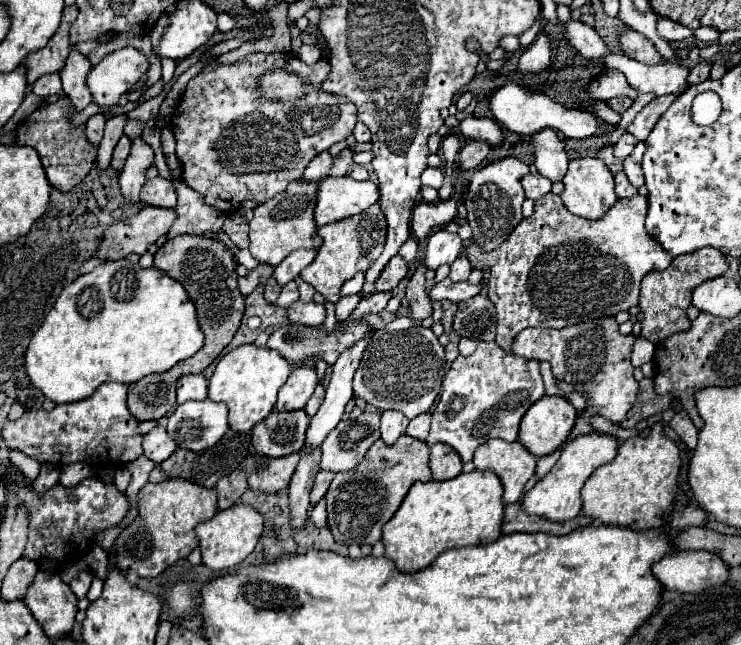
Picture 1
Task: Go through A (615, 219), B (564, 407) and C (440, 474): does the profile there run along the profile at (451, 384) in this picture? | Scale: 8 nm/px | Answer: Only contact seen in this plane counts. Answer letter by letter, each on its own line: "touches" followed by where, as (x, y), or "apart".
A: touches (501, 346)
B: touches (525, 413)
C: touches (449, 446)

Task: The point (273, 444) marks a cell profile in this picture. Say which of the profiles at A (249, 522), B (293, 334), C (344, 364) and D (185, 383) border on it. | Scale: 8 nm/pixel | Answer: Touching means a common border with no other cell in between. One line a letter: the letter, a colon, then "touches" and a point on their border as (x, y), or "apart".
A: apart
B: apart
C: touches (305, 431)
D: apart

